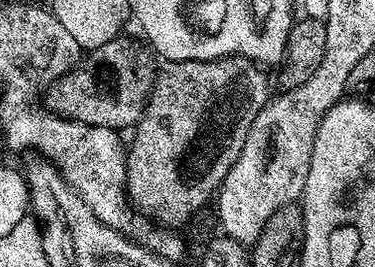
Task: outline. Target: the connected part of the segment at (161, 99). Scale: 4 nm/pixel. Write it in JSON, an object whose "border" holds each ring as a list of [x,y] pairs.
{"border":[[[235,56],[231,58],[215,58],[209,62],[170,62],[157,73],[156,83],[152,85],[148,102],[144,105],[144,114],[134,127],[136,135],[132,138],[132,146],[130,142],[126,150],[128,155],[127,201],[129,203],[133,202],[144,213],[141,215],[145,219],[151,220],[164,228],[178,228],[182,222],[190,221],[192,214],[198,213],[207,202],[209,205],[213,201],[214,195],[219,191],[221,184],[224,183],[224,178],[230,172],[230,168],[238,160],[238,156],[242,152],[242,144],[246,144],[246,136],[250,132],[250,124],[254,124],[258,112],[270,101],[268,78],[263,73],[267,74],[257,63],[252,62],[248,58]]]}

